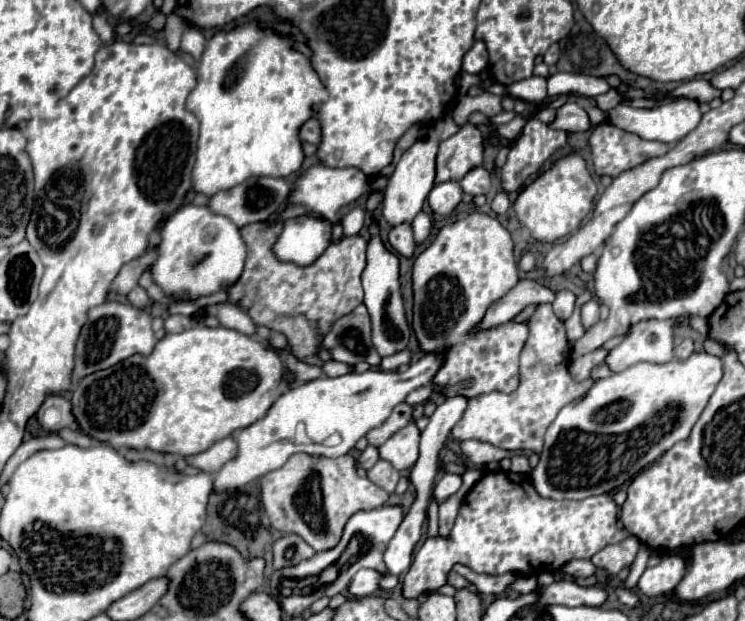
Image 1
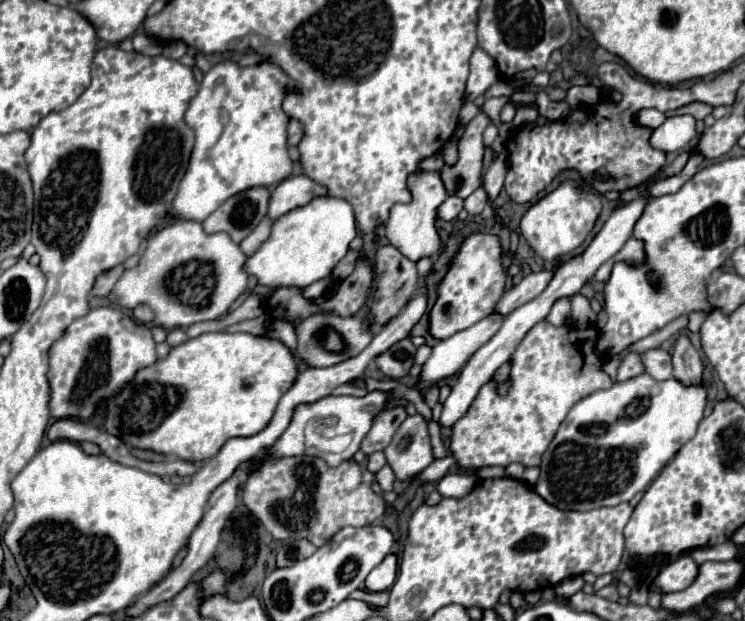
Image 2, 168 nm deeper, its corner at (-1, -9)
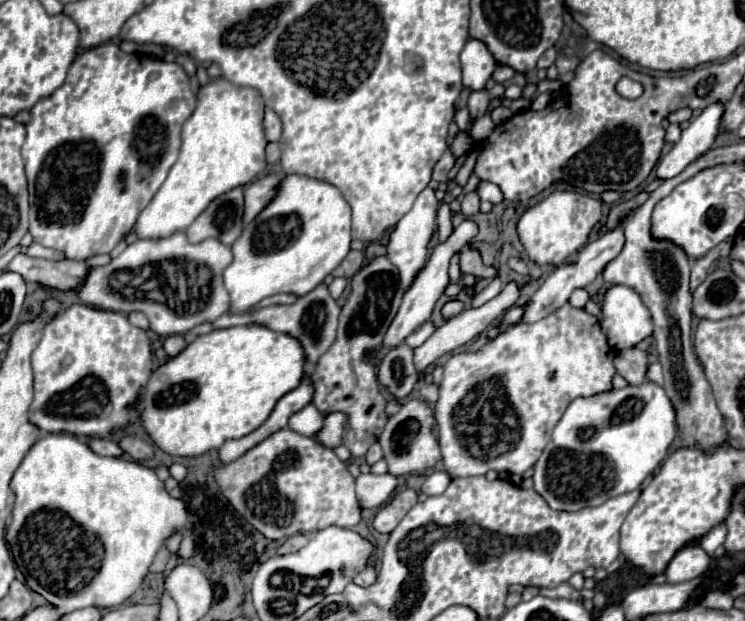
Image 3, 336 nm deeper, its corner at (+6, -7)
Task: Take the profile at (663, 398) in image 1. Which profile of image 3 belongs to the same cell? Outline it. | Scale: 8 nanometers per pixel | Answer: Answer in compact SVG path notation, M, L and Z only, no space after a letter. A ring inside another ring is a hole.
M644 381L642 385L626 385L624 389L612 389L592 397L578 397L564 411L554 429L554 439L548 441L538 463L534 465L534 489L552 509L560 511L578 511L584 507L602 505L612 497L638 489L666 457L676 433L678 425L674 405L670 403L664 387L652 381Z

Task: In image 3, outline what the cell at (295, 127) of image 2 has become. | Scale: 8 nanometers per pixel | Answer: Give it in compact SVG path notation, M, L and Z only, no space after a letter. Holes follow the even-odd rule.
M266 109L264 115L264 129L266 129L266 139L268 141L280 141L282 137L282 121L272 109Z

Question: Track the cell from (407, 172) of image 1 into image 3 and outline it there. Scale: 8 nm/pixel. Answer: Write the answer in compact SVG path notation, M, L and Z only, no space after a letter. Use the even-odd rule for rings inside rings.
M426 187L414 201L414 207L394 225L394 229L390 231L390 239L388 239L388 259L400 269L400 281L402 287L408 289L408 285L412 283L412 279L416 277L416 273L424 267L426 257L428 257L428 243L432 239L434 233L434 225L436 225L436 211L438 211L438 199L434 195L432 187Z

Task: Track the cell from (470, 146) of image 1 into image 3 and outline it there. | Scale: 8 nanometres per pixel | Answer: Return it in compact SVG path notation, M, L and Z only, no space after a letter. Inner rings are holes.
M472 91L470 99L468 99L468 111L470 111L470 121L482 117L488 113L488 103L490 103L490 97L488 97L488 91Z

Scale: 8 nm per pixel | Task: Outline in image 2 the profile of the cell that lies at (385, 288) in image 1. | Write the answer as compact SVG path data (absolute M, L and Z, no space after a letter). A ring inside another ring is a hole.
M405 339L393 345L389 353L383 353L381 357L377 357L375 363L387 377L403 379L405 375L409 375L413 367L413 357L415 357L415 345L411 343L411 339Z

